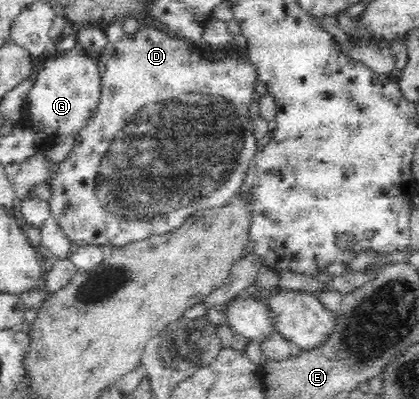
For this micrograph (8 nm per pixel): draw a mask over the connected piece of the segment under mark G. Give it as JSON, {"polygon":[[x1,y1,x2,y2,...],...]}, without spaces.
{"polygon":[[75,46,71,50,66,50,61,54,53,55,51,59,44,62,38,73,38,82,30,87,30,94,26,99,30,111,30,124,37,124,45,130,48,138,59,134,75,134,80,128,84,128,89,116,92,116,94,108,98,106,101,96,101,72,98,60,94,56,88,55,88,51,80,46]]}

